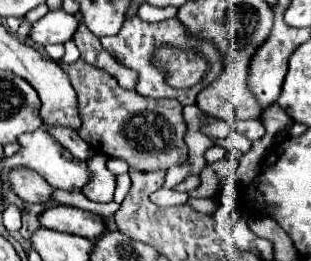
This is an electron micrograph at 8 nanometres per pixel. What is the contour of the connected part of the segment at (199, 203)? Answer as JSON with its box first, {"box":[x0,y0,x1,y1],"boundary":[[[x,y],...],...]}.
{"box":[187,199,217,215],"boundary":[[[189,199],[187,205],[195,209],[195,213],[205,213],[205,215],[217,211],[217,203],[213,199]]]}

